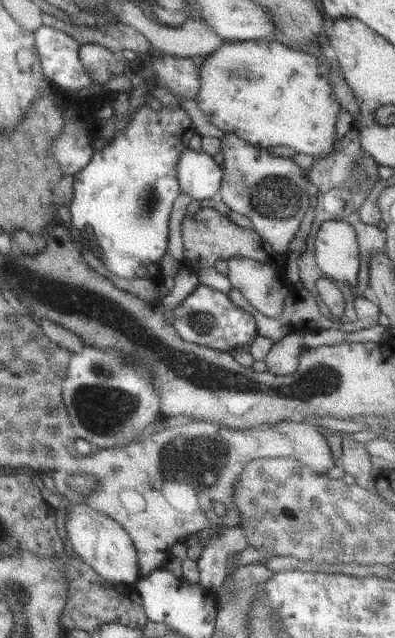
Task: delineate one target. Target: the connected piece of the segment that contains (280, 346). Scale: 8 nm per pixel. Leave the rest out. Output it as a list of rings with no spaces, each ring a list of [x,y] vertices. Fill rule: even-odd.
[[[304,330],[292,331],[272,343],[264,363],[272,375],[290,375],[297,370],[300,352],[304,349]]]

